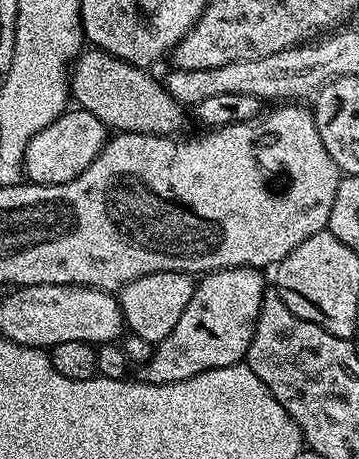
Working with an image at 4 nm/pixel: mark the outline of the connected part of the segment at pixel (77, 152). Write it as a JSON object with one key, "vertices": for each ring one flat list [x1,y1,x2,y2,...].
{"vertices":[[81,108,67,109,48,128,36,132,32,140,28,140,22,169,25,177,35,186,55,186,56,184,68,184,68,180,76,180,80,172,100,156,100,152,106,147,108,141,108,127,103,122,96,120,92,112]]}

